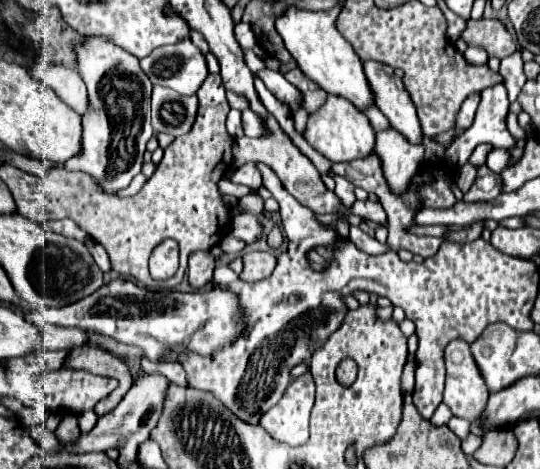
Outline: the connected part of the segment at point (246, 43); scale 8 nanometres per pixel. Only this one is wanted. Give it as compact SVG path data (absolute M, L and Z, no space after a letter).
M242 21L236 23L234 25L234 37L236 37L236 41L238 41L238 45L242 49L254 49L254 45L256 45L254 33L252 33L252 29L250 29L248 23L242 23Z

